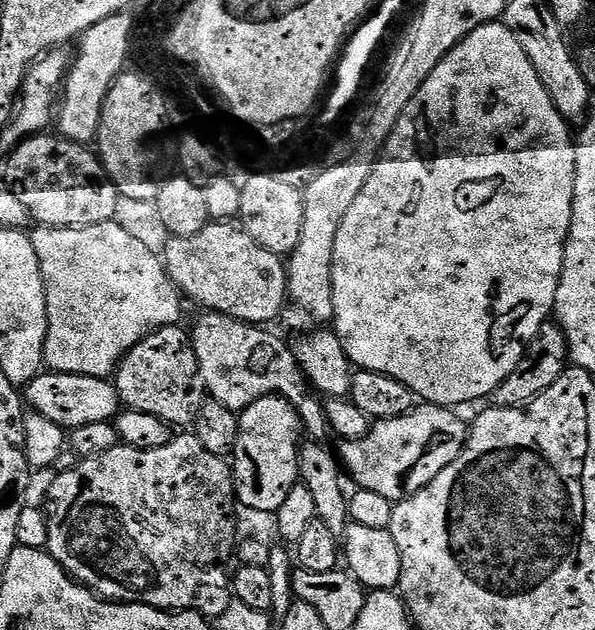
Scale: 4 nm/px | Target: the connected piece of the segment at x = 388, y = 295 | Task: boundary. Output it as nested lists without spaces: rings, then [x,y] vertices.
[[[501,22],[482,24],[480,28],[470,32],[440,62],[437,70],[433,70],[433,74],[429,74],[429,78],[425,78],[425,82],[421,86],[421,90],[417,90],[413,102],[409,102],[409,106],[405,106],[405,114],[401,114],[401,118],[397,122],[395,133],[392,134],[385,149],[385,155],[375,161],[375,168],[369,174],[369,182],[365,182],[365,190],[361,190],[361,194],[357,194],[353,206],[349,206],[349,214],[345,214],[345,222],[341,222],[341,230],[337,230],[337,242],[333,246],[333,314],[335,315],[333,331],[337,334],[337,338],[341,338],[341,346],[345,346],[345,354],[351,357],[356,369],[397,378],[397,382],[409,386],[409,390],[414,392],[420,401],[426,402],[428,405],[442,406],[471,404],[474,400],[481,399],[482,396],[483,399],[490,397],[491,393],[495,391],[496,384],[505,382],[505,378],[509,378],[509,374],[519,365],[521,358],[527,352],[531,339],[539,333],[543,324],[548,323],[555,307],[557,286],[563,273],[563,259],[565,258],[566,240],[569,238],[570,220],[573,218],[575,145],[572,125],[563,120],[561,114],[557,114],[533,62],[529,62],[529,54],[525,54],[521,42],[517,42],[517,38]]]

